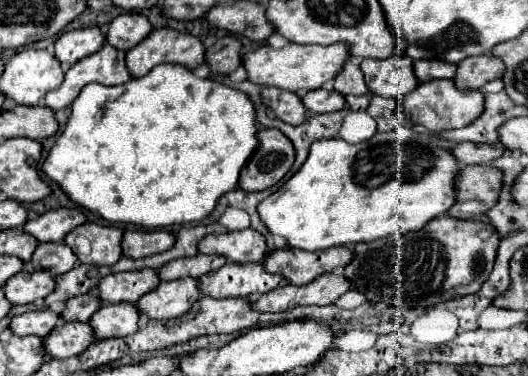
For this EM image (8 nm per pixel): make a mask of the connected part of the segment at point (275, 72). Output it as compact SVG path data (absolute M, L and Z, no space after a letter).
M285 44L281 50L273 50L269 46L259 46L253 52L243 56L243 68L247 70L247 80L259 86L275 86L289 92L309 92L321 88L325 82L333 80L343 64L349 58L347 44L329 44L329 46L301 46L301 44Z

